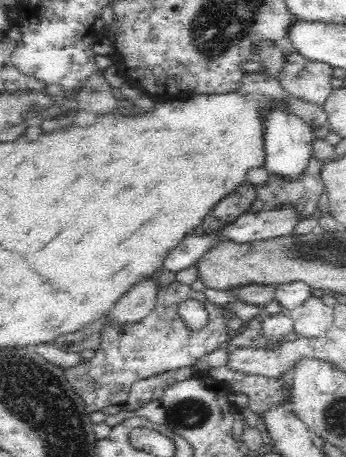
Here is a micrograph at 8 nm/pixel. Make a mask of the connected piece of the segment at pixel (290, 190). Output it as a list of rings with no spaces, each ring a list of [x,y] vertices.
[[[313,156],[297,182],[271,176],[271,180],[263,188],[256,188],[257,199],[248,212],[262,212],[277,209],[280,205],[293,205],[307,219],[316,210],[324,193],[321,179],[323,167],[324,163],[318,163]]]

